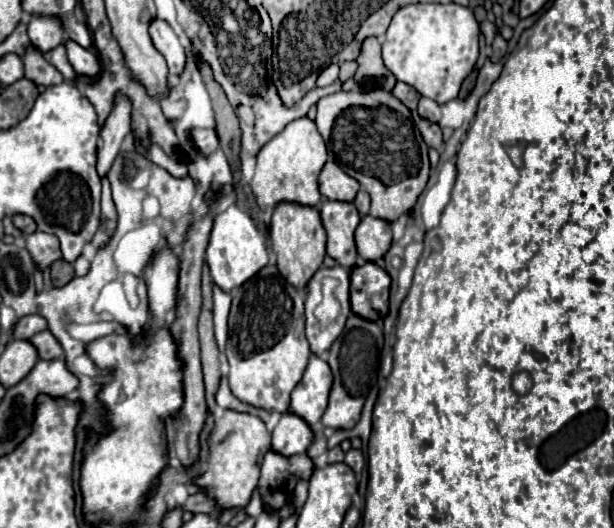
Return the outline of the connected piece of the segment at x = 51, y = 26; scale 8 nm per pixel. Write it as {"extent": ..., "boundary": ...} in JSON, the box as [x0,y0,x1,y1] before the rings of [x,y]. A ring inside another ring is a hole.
{"extent":[27,16,63,54],"boundary":[[[33,16],[27,28],[29,28],[31,44],[43,54],[57,48],[63,42],[63,28],[61,28],[59,18],[47,18],[47,16],[35,18]]]}

